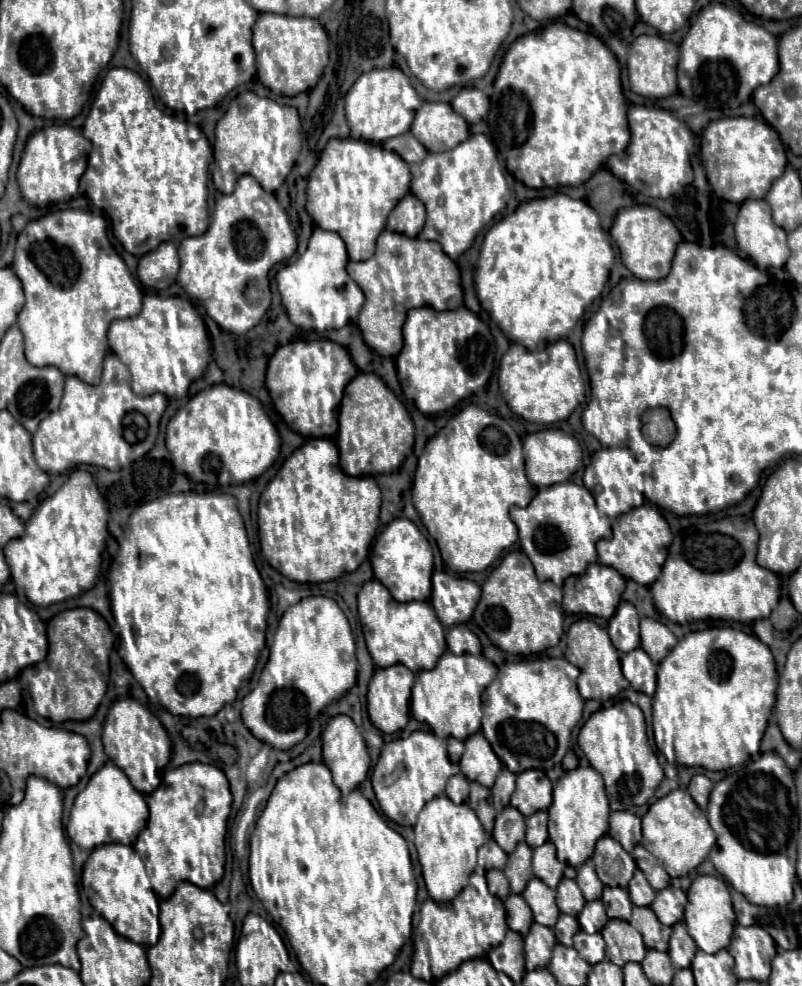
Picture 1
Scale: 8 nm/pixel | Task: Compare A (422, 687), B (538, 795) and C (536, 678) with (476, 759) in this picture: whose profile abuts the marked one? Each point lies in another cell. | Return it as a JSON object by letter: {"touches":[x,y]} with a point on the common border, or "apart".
{"A":{"touches":[472,735]},"B":"apart","C":{"touches":[491,747]}}

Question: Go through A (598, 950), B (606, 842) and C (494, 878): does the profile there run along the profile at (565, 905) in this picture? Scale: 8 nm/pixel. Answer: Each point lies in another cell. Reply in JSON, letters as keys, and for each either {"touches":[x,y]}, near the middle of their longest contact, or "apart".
{"A":"apart","B":"apart","C":"apart"}

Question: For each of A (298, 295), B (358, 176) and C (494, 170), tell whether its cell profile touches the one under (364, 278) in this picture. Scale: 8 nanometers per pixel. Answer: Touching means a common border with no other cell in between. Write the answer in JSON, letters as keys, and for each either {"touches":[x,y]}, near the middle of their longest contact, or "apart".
{"A":{"touches":[357,287]},"B":{"touches":[374,251]},"C":{"touches":[440,244]}}

